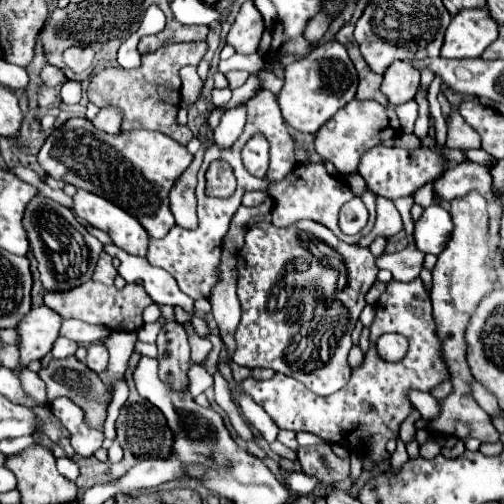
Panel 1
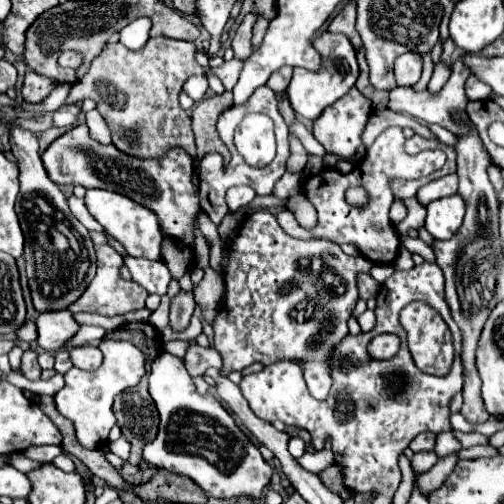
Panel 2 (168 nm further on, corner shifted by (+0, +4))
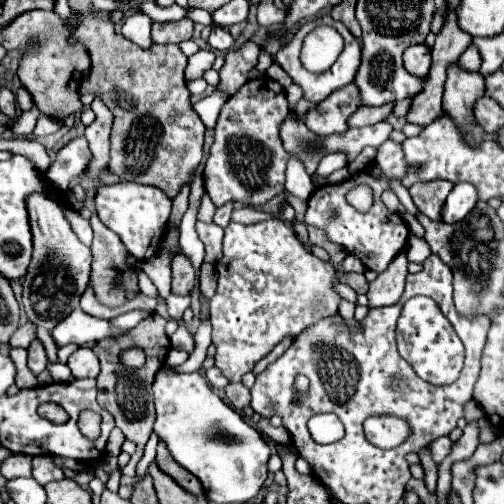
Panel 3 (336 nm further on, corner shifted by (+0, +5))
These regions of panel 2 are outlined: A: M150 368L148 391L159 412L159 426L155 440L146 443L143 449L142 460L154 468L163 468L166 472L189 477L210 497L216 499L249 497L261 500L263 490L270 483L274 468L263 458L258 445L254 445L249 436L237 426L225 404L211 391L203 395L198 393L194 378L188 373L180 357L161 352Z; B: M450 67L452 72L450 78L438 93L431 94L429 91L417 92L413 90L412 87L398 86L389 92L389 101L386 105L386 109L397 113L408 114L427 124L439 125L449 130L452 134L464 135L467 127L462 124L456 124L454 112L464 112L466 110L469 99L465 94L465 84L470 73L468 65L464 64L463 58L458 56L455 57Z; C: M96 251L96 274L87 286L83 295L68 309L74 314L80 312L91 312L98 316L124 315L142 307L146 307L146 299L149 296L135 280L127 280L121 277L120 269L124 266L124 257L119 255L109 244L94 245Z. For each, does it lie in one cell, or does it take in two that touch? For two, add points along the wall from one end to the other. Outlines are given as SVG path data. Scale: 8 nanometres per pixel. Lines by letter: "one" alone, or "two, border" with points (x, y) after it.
A: one
B: one
C: one

